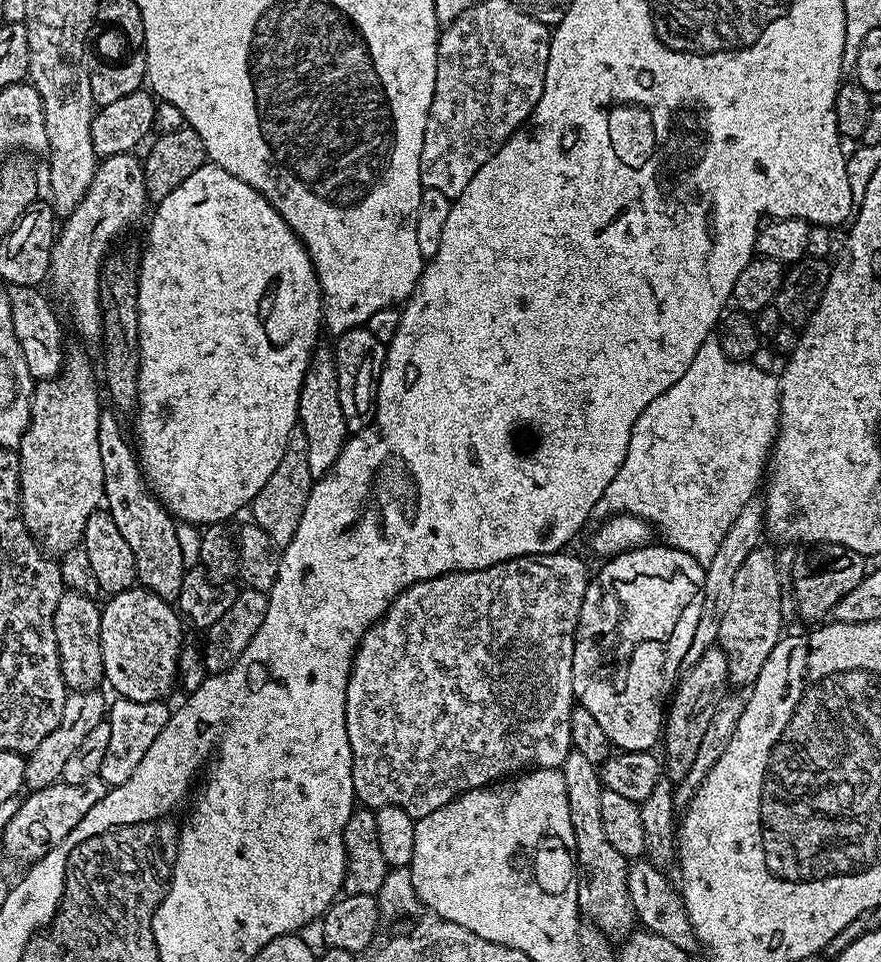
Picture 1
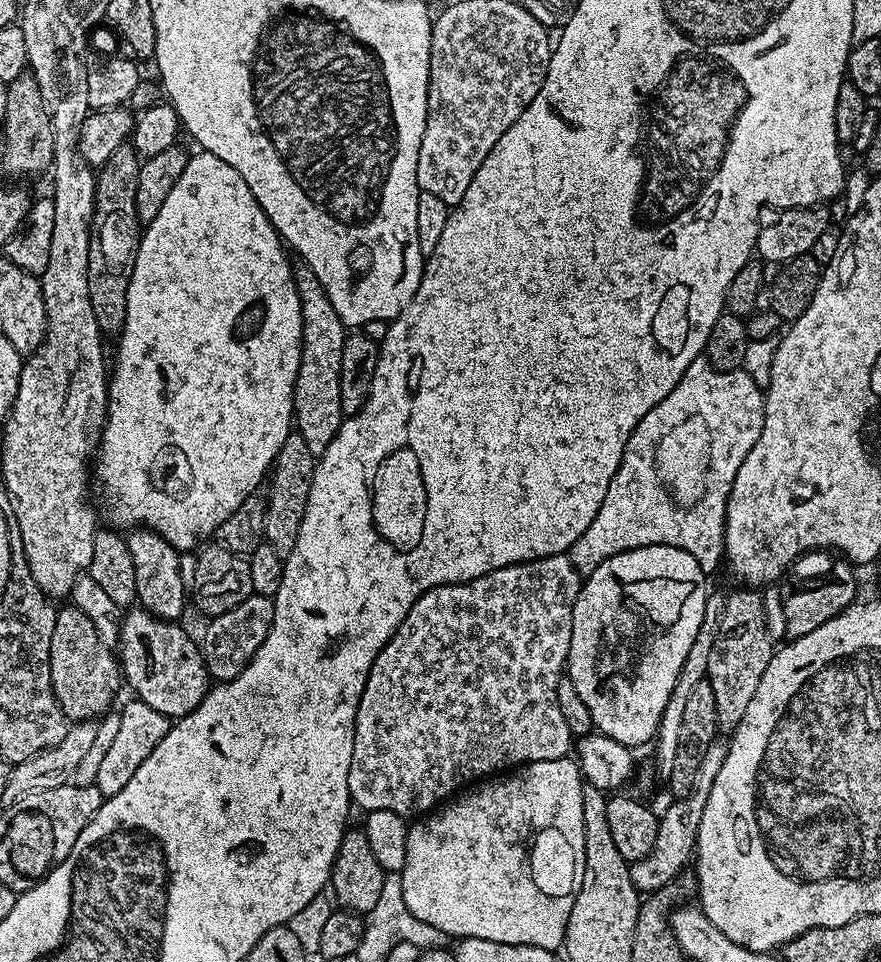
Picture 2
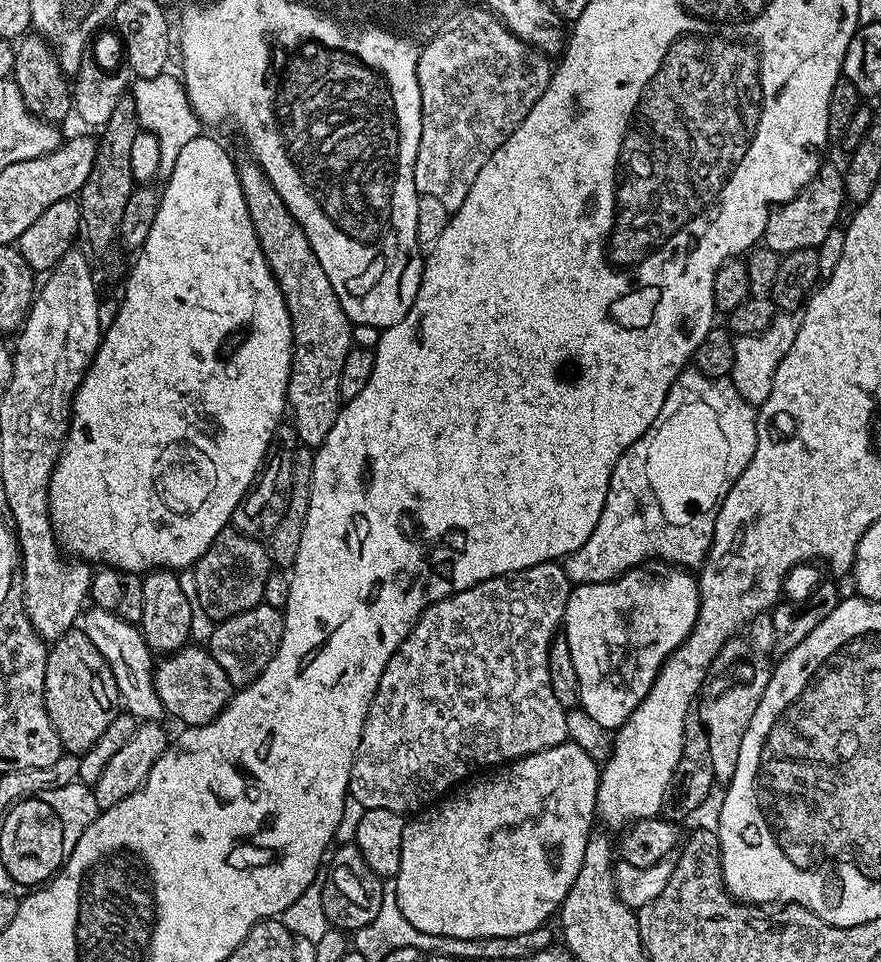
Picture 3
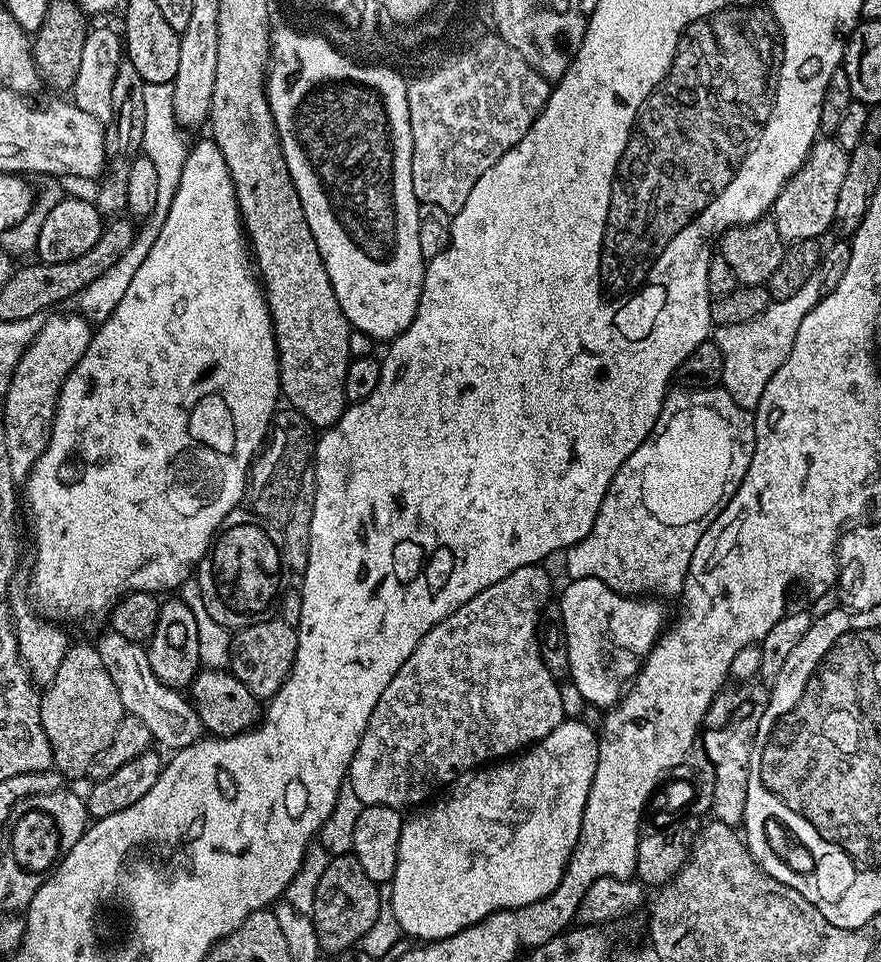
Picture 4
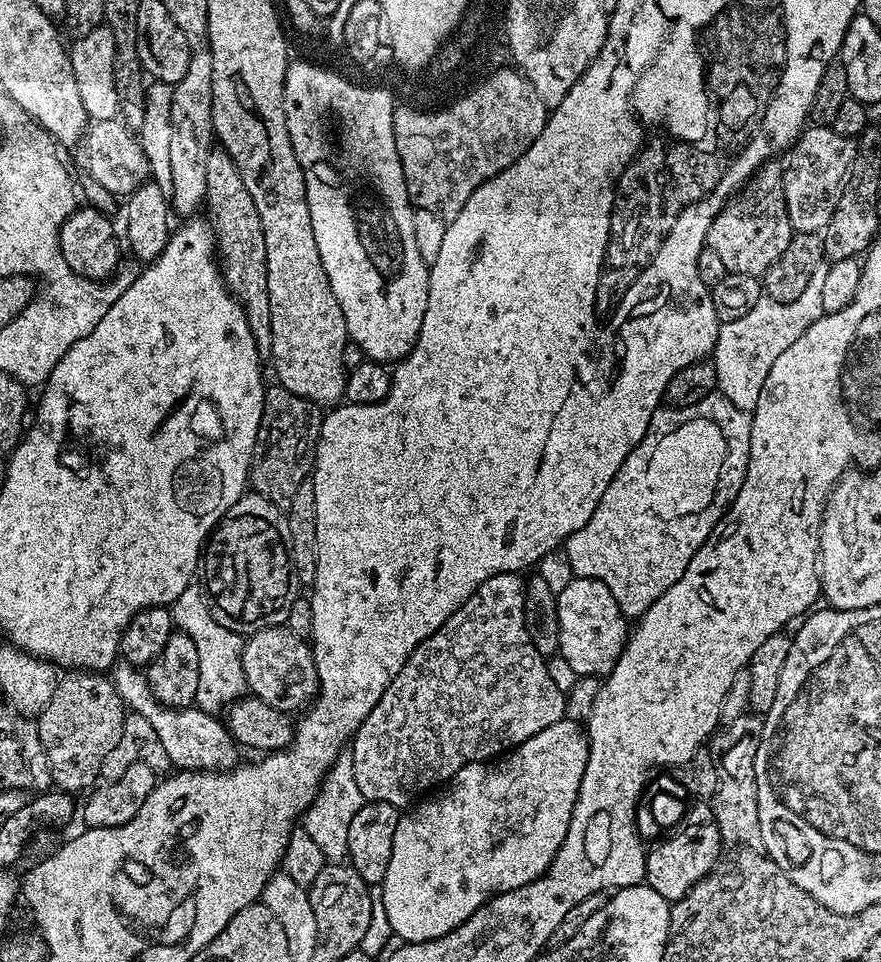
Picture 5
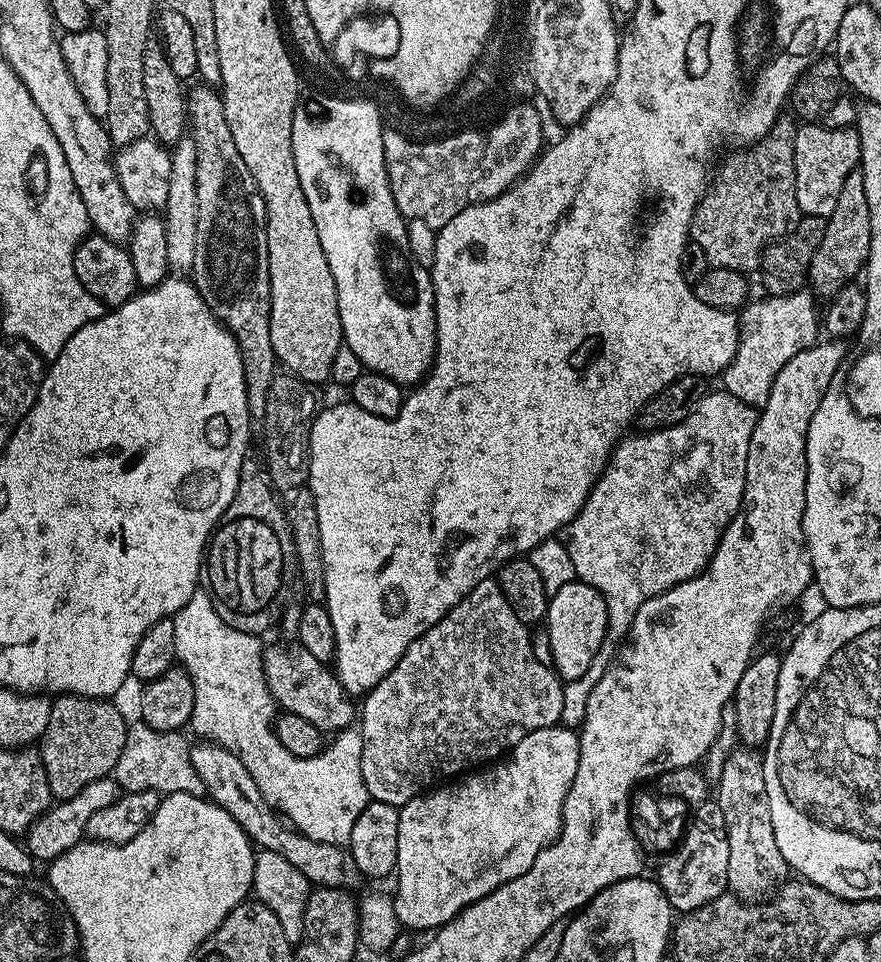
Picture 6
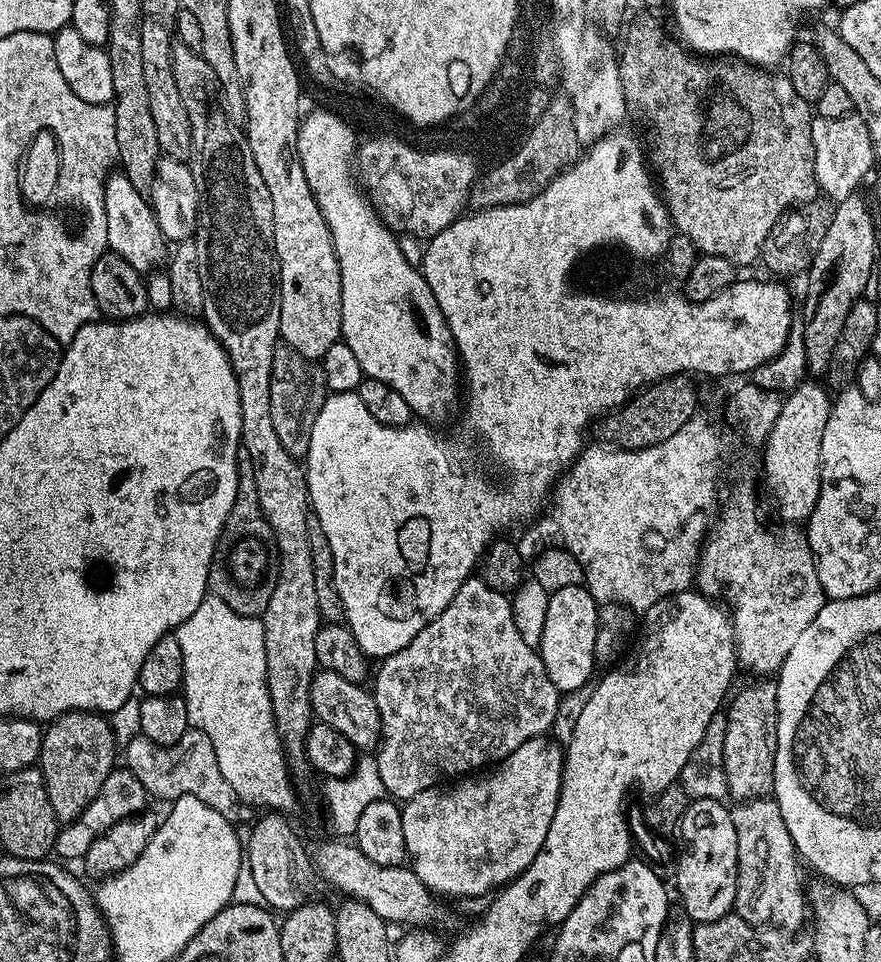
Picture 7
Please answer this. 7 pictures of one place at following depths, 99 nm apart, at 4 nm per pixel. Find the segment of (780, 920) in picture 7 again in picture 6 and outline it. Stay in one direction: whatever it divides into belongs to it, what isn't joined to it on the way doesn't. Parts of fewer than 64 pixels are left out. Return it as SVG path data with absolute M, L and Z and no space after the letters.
M736 746L728 753L722 776L714 788L714 800L722 810L726 838L730 842L727 891L745 902L760 902L771 897L790 869L782 858L782 850L778 850L778 842L774 842L764 766L761 753L755 747Z

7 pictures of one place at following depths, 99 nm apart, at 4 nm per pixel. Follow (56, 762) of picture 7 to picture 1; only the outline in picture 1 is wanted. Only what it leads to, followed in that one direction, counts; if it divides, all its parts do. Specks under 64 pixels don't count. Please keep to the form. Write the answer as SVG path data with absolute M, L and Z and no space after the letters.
M65 590L58 598L58 606L52 615L54 638L58 642L58 658L62 678L69 689L86 692L97 687L104 680L102 666L102 638L100 637L101 605L95 599L81 592Z

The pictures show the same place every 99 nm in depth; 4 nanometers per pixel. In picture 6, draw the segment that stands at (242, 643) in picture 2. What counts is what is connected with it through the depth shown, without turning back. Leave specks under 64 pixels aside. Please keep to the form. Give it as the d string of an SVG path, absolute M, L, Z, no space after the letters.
M280 644L267 645L264 650L263 674L277 705L283 711L298 714L298 718L306 718L306 722L313 724L322 734L335 734L353 727L358 708L352 705L353 697L345 692L335 671L304 648L294 650L287 650Z

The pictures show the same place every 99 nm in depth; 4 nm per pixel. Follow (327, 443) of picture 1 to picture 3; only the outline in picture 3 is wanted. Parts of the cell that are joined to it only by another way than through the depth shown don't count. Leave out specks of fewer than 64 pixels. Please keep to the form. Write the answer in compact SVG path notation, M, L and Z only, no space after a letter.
M255 162L247 163L241 163L238 168L242 194L246 198L246 210L250 210L250 222L254 222L254 234L258 234L262 254L282 290L282 298L286 302L286 310L290 314L292 323L292 369L288 379L286 404L290 409L290 420L294 425L297 441L316 450L326 438L326 434L330 434L330 426L334 426L342 407L338 382L342 379L342 362L346 362L346 354L354 347L353 323L348 319L346 310L342 310L342 302L338 302L338 294L334 294L334 286L330 286L330 278L326 278L326 270L322 270L322 262L318 262L310 246L310 238L306 238L294 214L286 210L286 202L278 198L278 190L274 190L270 178L266 178L260 165Z

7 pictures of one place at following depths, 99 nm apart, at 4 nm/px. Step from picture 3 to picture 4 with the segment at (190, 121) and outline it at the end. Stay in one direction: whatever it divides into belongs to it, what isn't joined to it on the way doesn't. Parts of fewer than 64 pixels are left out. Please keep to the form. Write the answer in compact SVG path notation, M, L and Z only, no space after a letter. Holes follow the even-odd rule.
M171 83L145 84L143 106L140 112L141 151L153 162L155 171L157 171L157 199L154 202L152 212L139 225L136 240L131 244L125 259L115 264L117 268L139 269L145 262L151 247L154 246L154 242L158 240L158 236L162 232L162 225L166 222L167 215L170 214L170 206L173 205L174 194L177 193L179 179L182 176L187 156L188 141L186 142L185 131L178 124L174 114L174 94ZM132 252L144 252L144 256L132 256Z

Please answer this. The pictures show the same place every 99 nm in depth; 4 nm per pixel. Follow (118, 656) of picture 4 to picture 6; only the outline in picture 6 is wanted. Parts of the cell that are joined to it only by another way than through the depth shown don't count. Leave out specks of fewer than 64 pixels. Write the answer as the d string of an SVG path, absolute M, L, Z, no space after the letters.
M200 742L200 745L193 745L189 752L191 754L191 764L194 766L195 772L203 780L205 791L209 799L213 803L219 805L220 808L226 810L231 817L243 828L248 839L251 840L255 847L267 852L282 854L284 858L296 869L302 871L303 876L309 880L311 885L317 887L345 887L349 882L348 875L353 875L353 867L350 865L349 853L337 844L314 842L313 839L306 838L297 830L284 830L278 814L269 806L262 792L254 783L254 778L250 772L246 770L246 766L242 765L242 760L232 751L226 750L219 744L211 742Z

